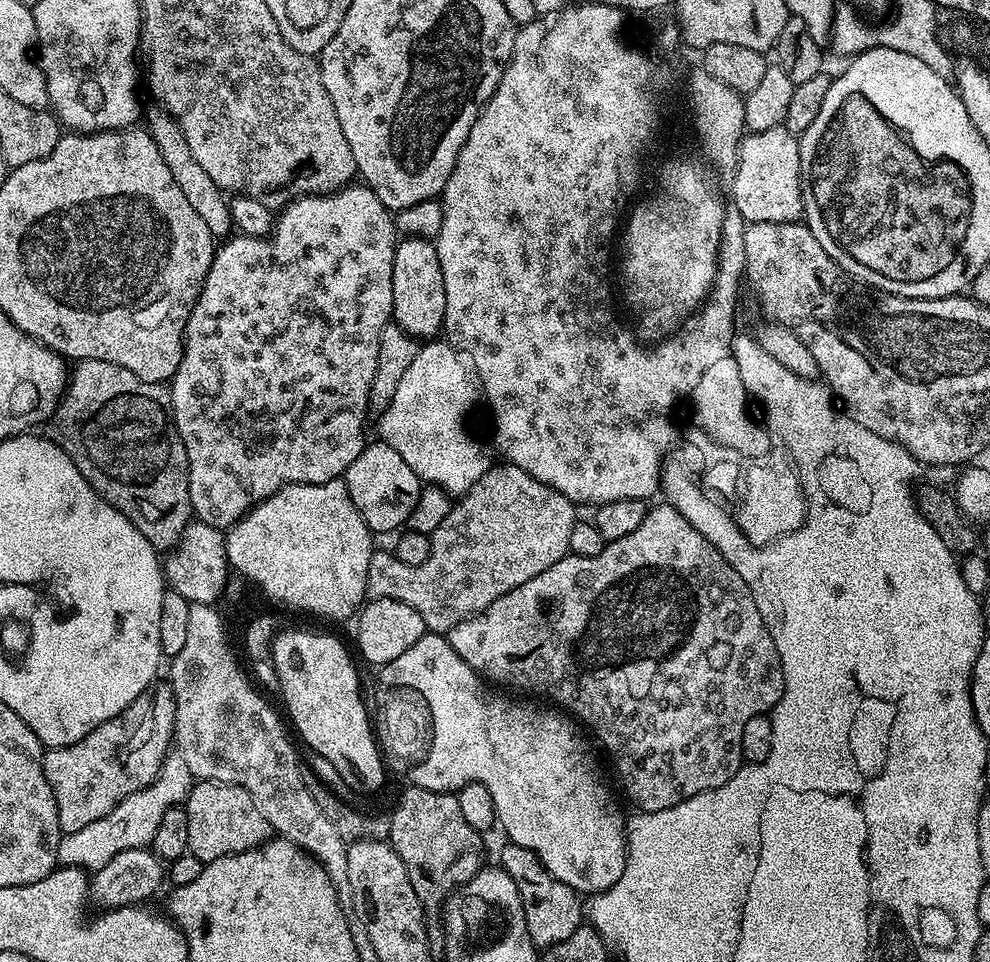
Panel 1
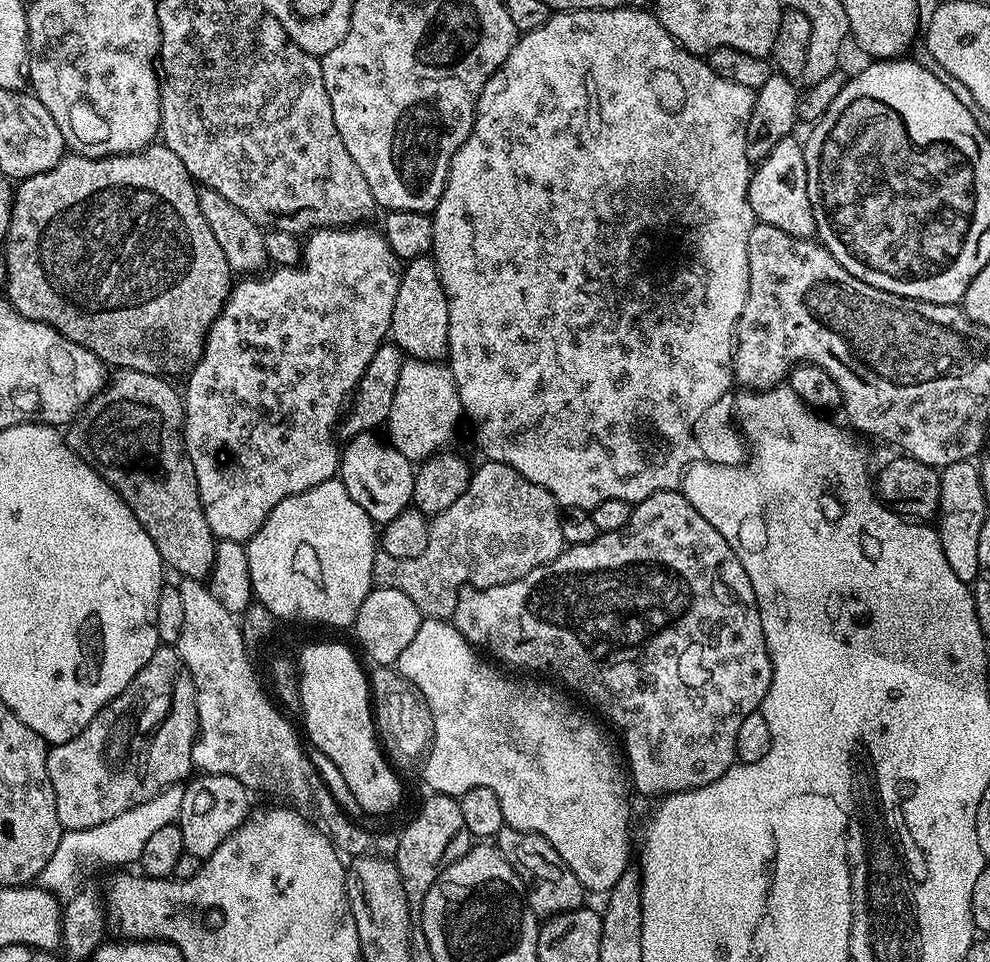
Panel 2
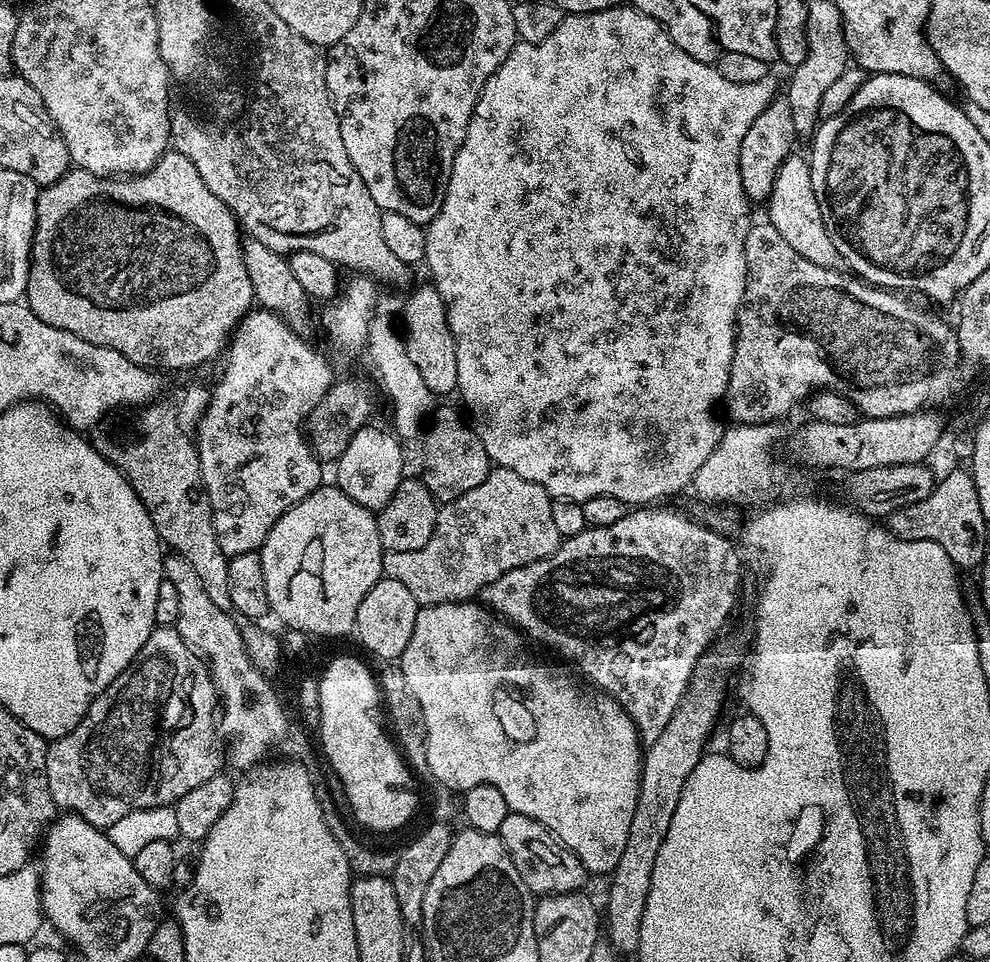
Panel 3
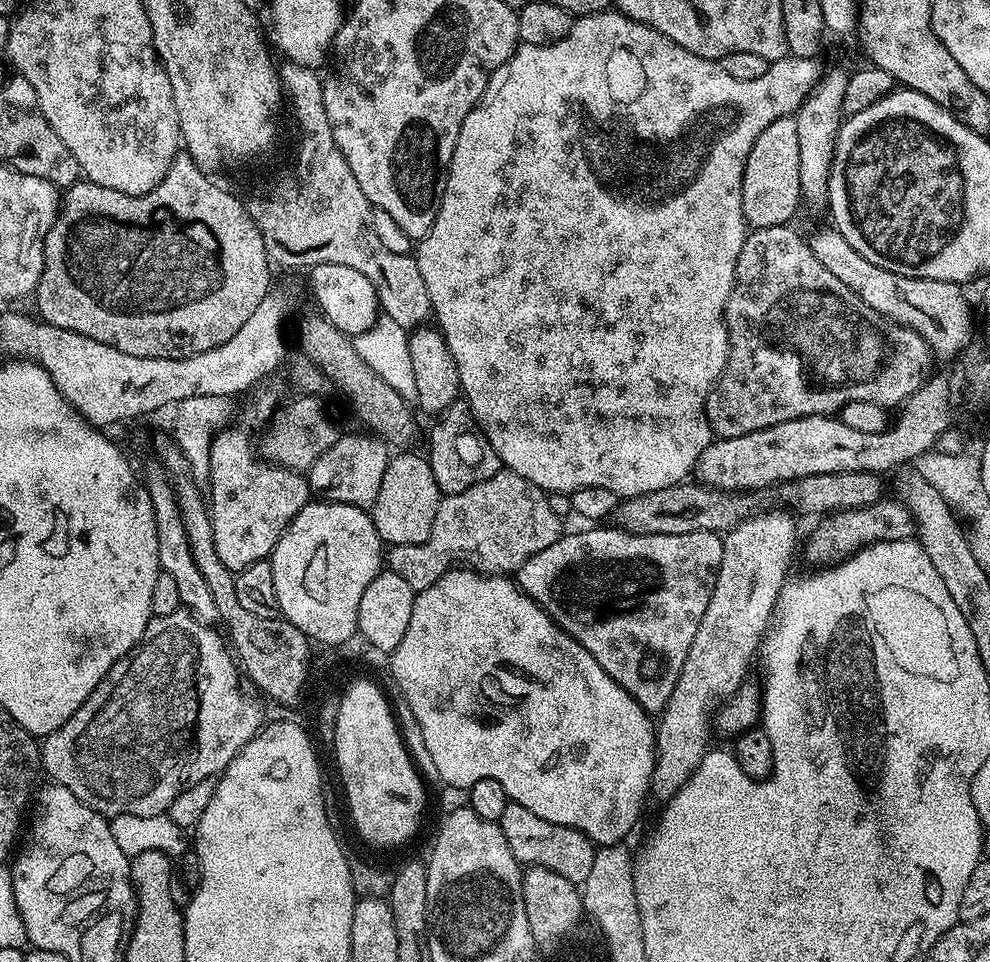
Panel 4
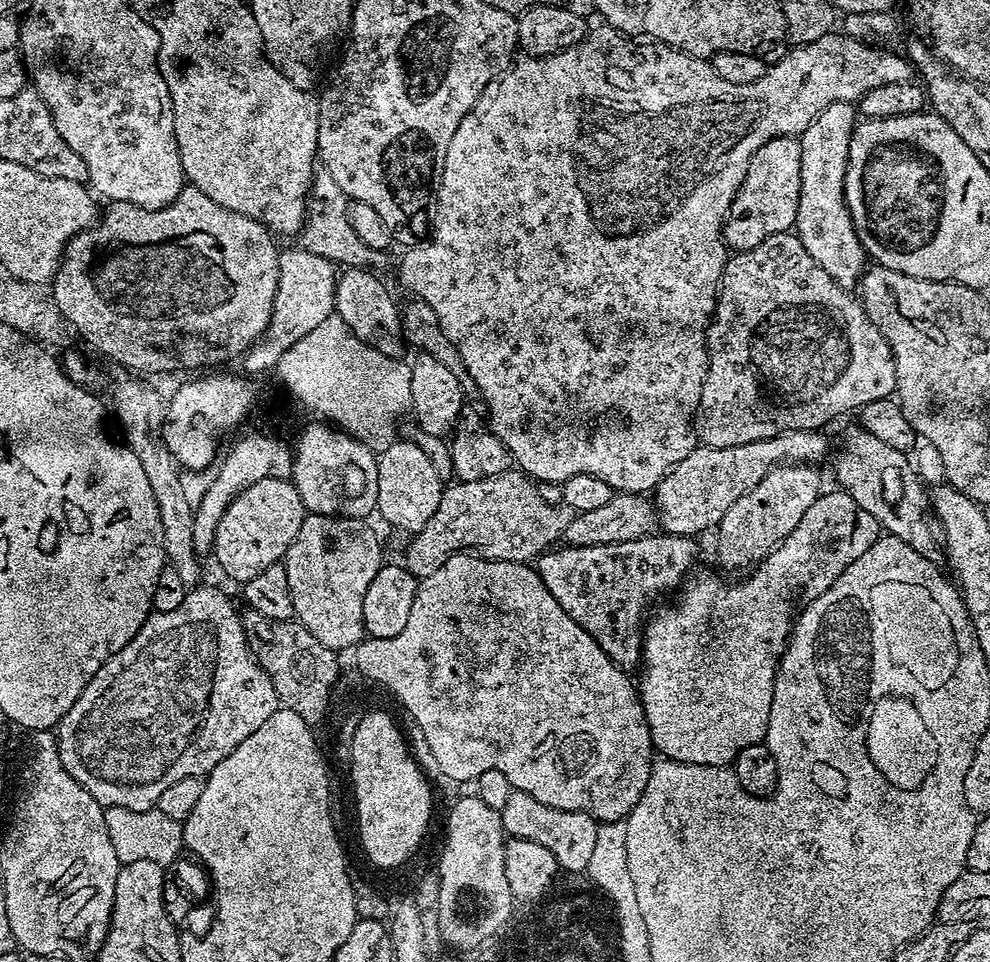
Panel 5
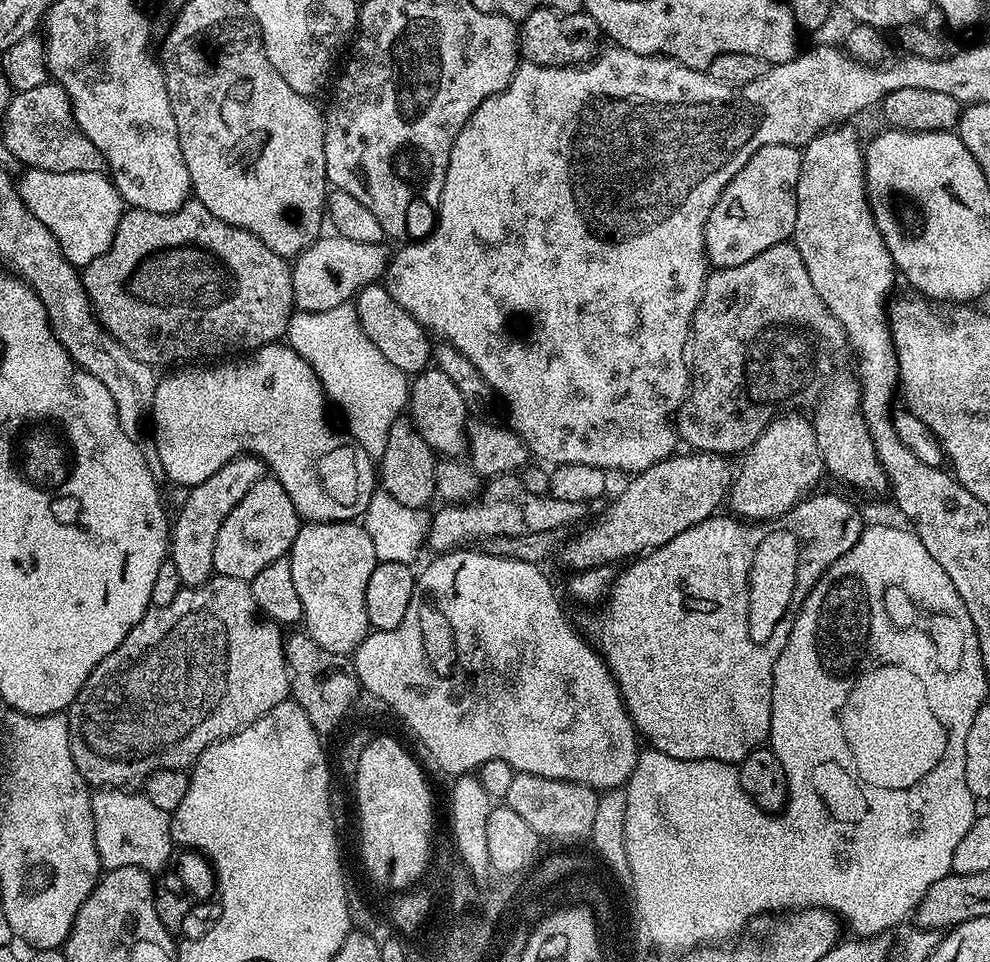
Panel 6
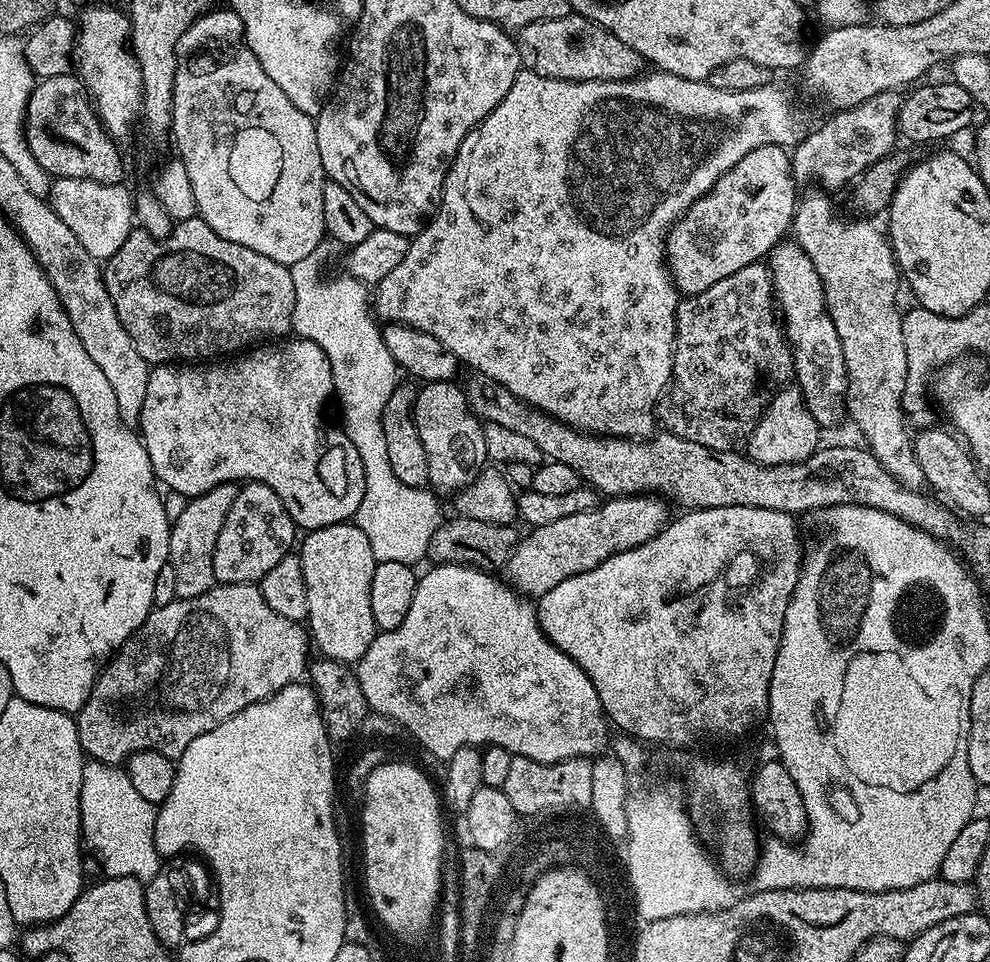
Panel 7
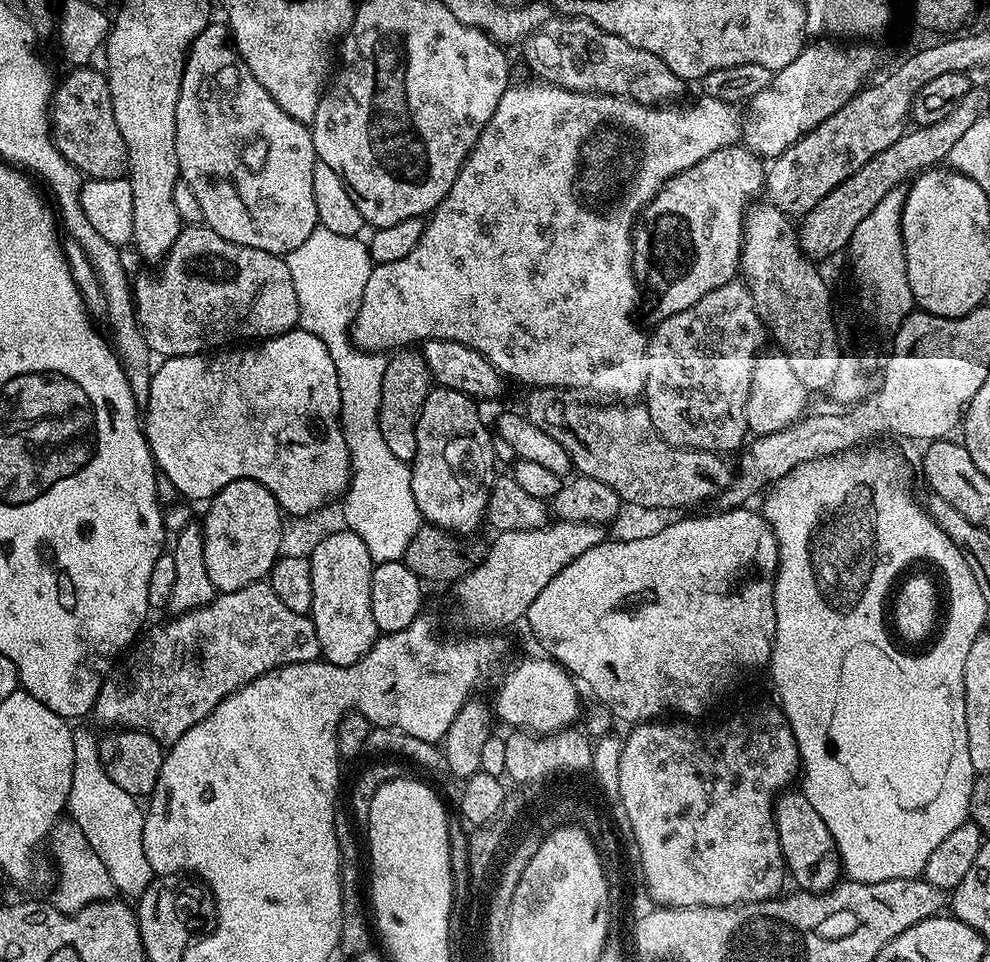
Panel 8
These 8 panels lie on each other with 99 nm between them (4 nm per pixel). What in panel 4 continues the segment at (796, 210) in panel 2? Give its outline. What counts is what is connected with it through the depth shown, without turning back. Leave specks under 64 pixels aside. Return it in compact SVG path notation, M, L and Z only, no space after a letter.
M825 228L812 237L809 235L806 247L814 254L814 258L818 258L818 262L822 262L822 266L826 266L826 270L830 270L830 274L834 274L834 278L838 278L838 282L850 286L850 290L854 290L854 294L858 294L866 306L893 324L901 324L911 332L917 332L928 343L928 351L933 357L941 356L951 361L973 343L972 308L967 298L960 293L961 285L926 278L906 278L906 274L882 270L882 266L866 262L866 258L853 250L835 228Z

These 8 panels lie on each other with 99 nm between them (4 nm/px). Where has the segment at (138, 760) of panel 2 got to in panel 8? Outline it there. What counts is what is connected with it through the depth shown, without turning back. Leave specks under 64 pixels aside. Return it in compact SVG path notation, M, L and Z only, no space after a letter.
M268 582L219 593L209 604L201 604L199 608L191 608L171 618L173 620L169 624L149 627L135 641L131 651L109 671L104 685L100 687L94 709L94 716L102 723L120 728L138 728L150 734L161 746L178 742L190 726L205 720L231 692L236 692L254 678L287 664L305 664L321 659L318 630L311 615L294 614L294 610L278 599L278 594L274 594Z

